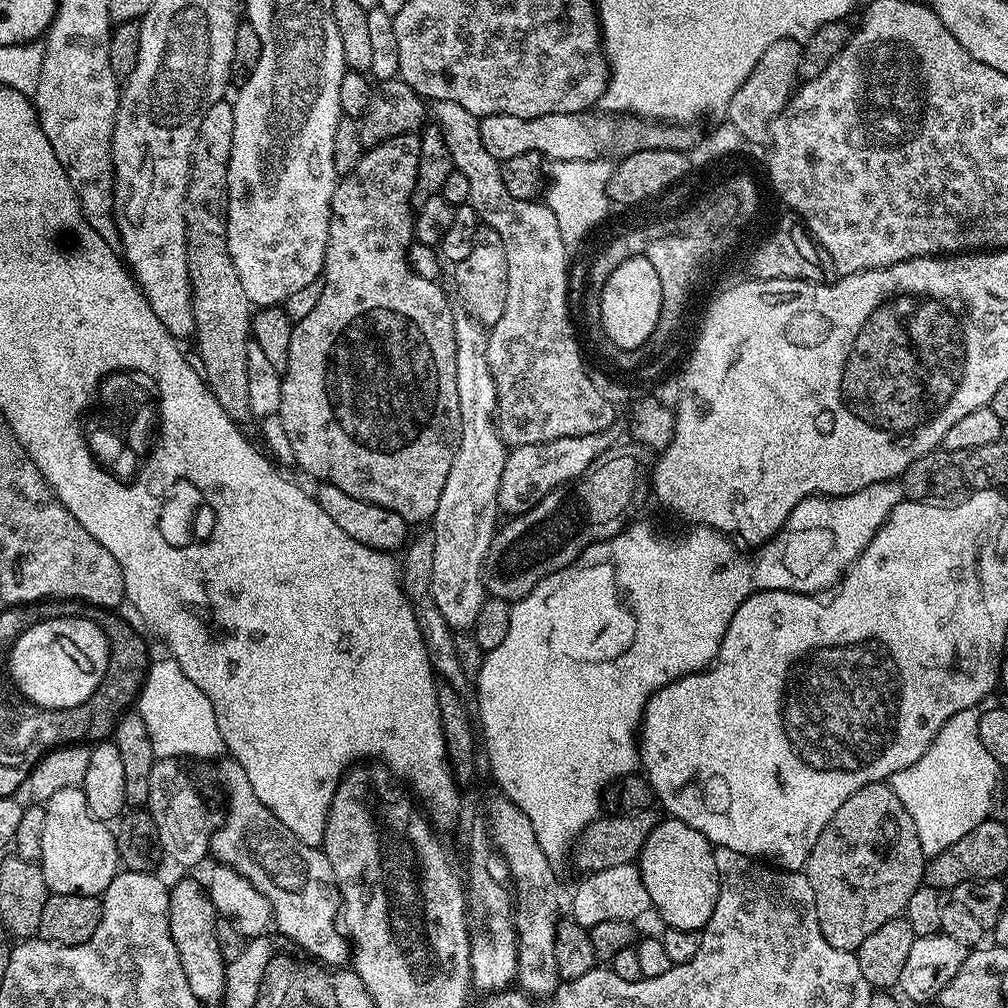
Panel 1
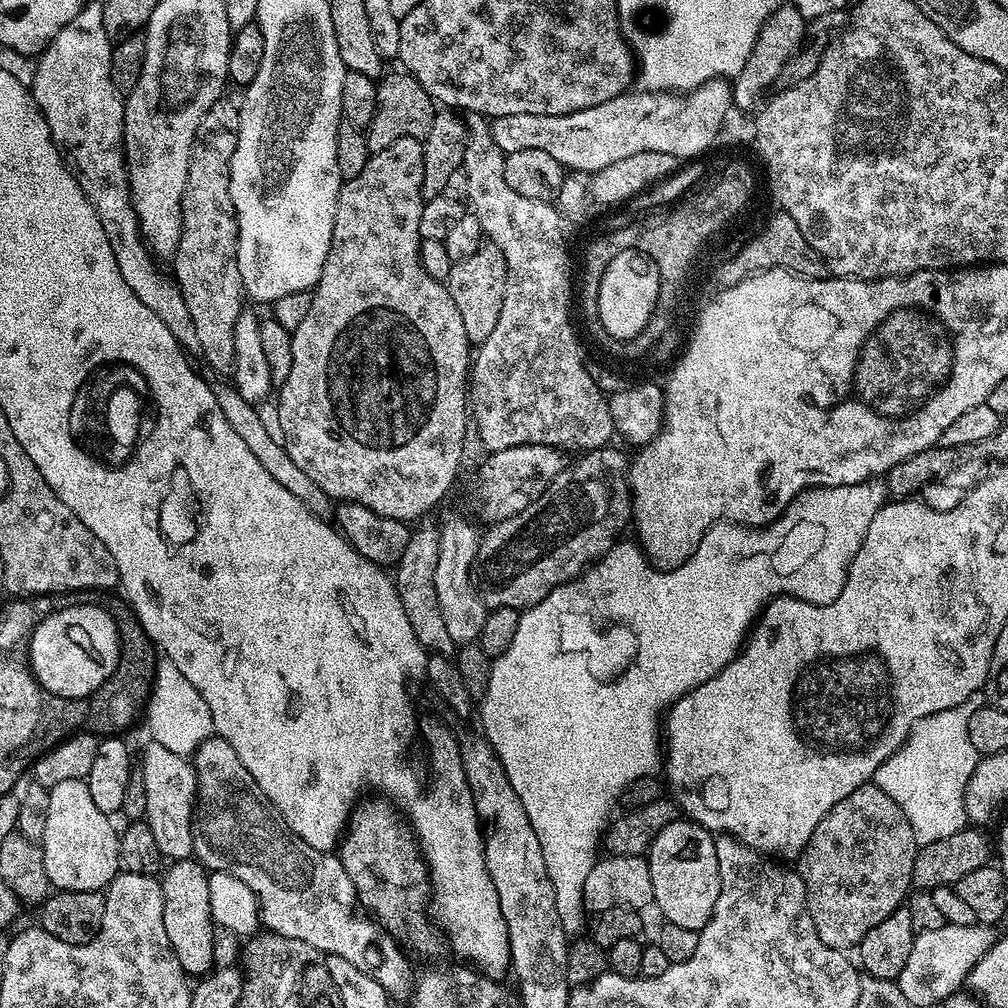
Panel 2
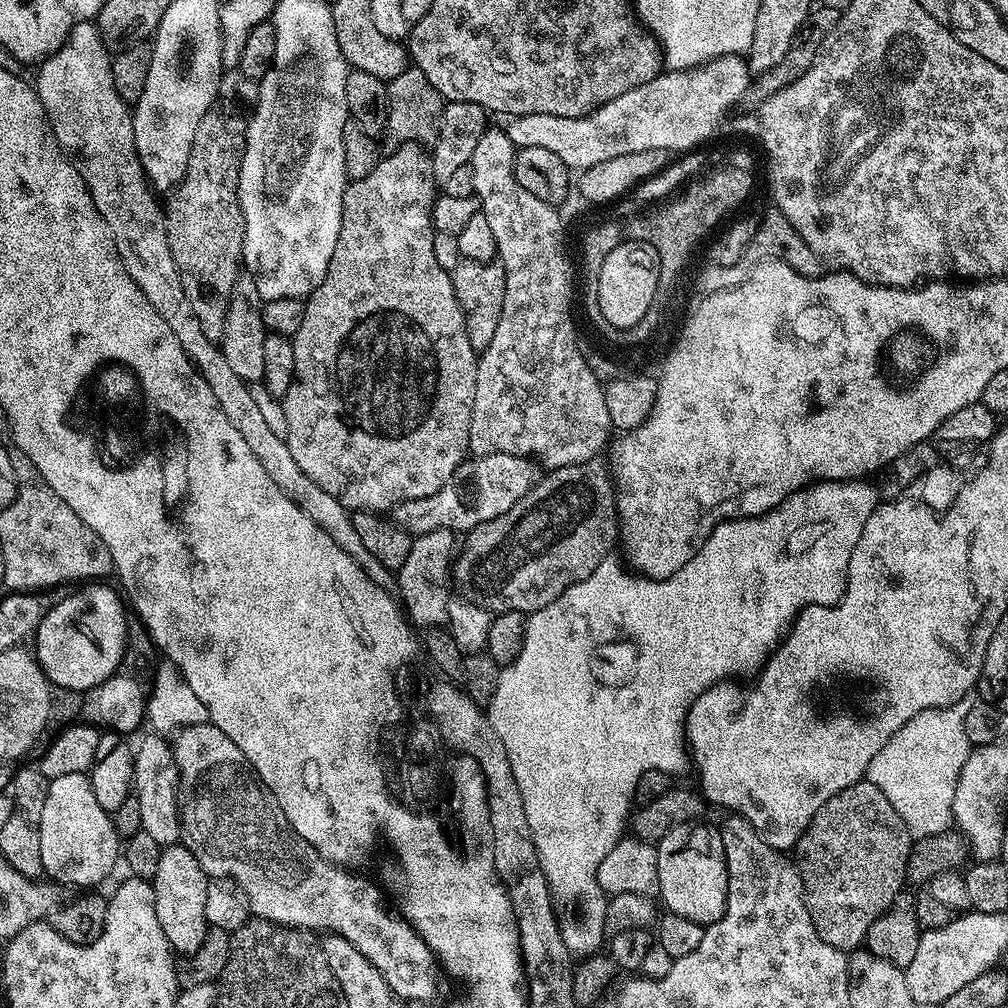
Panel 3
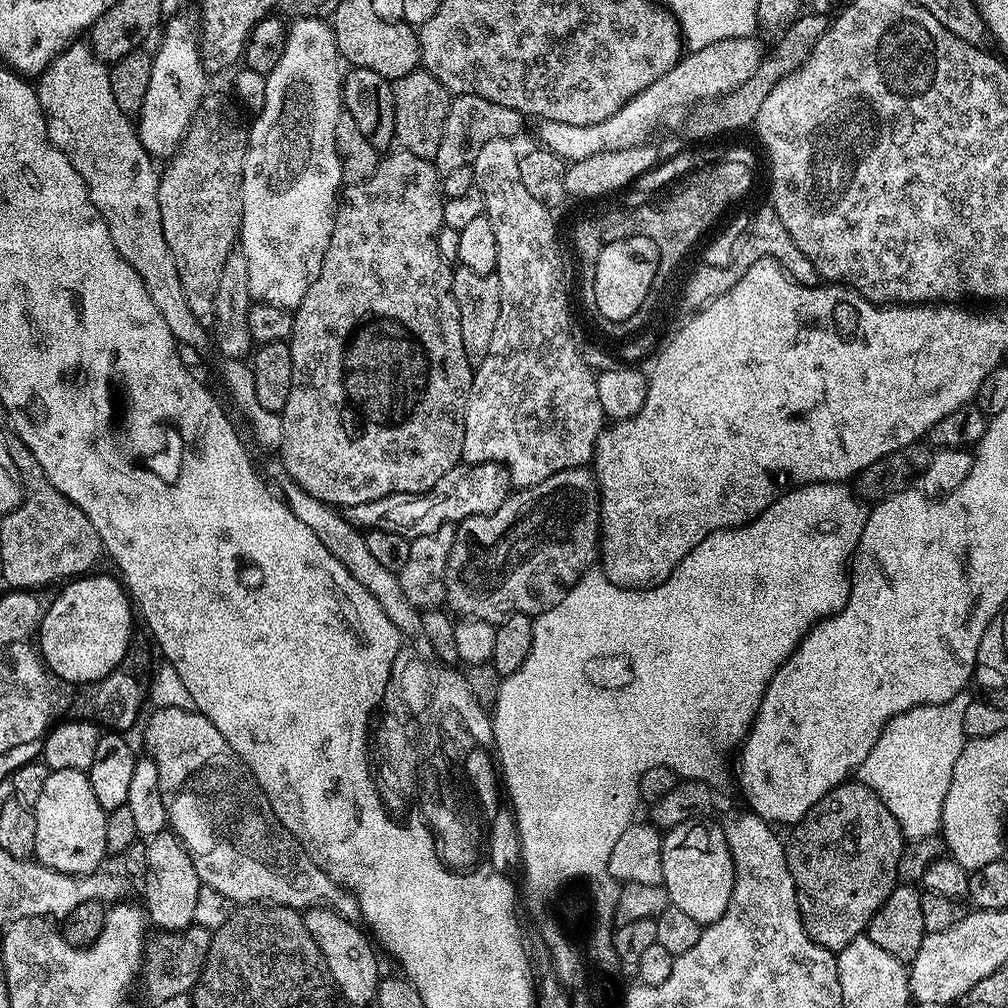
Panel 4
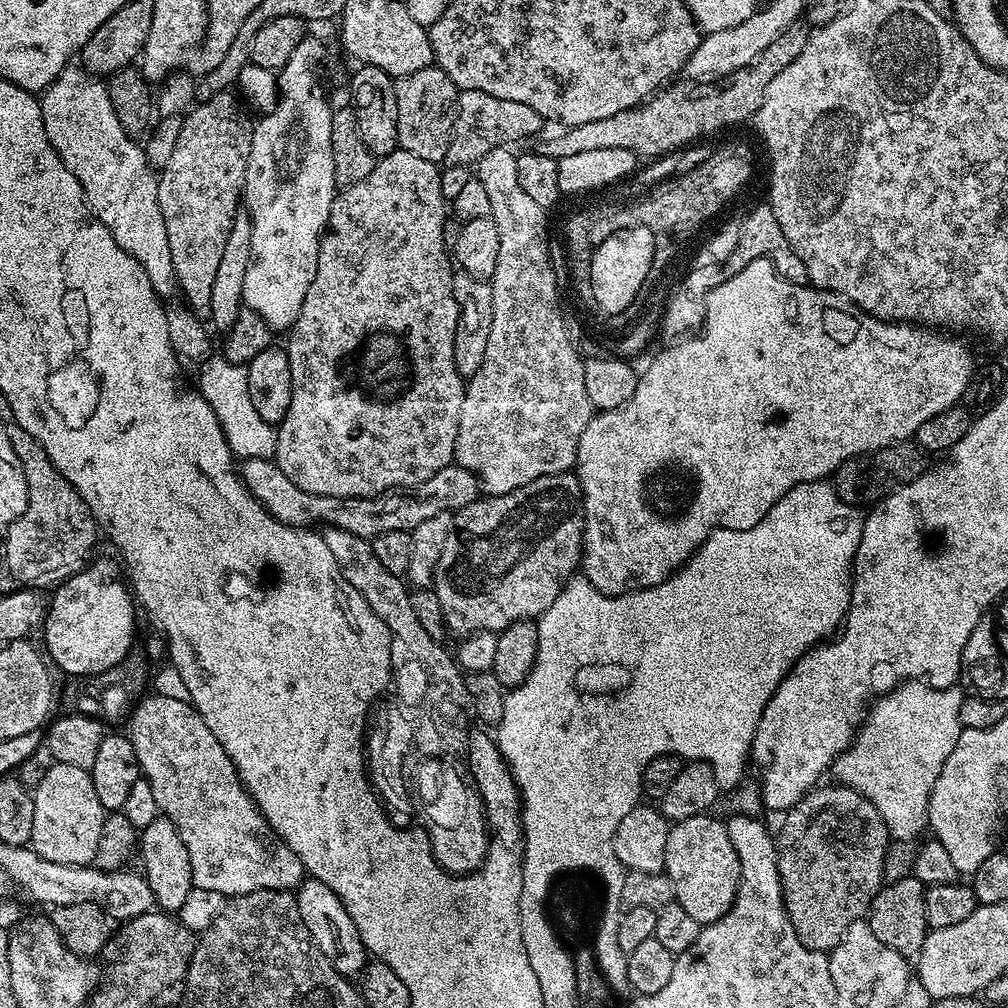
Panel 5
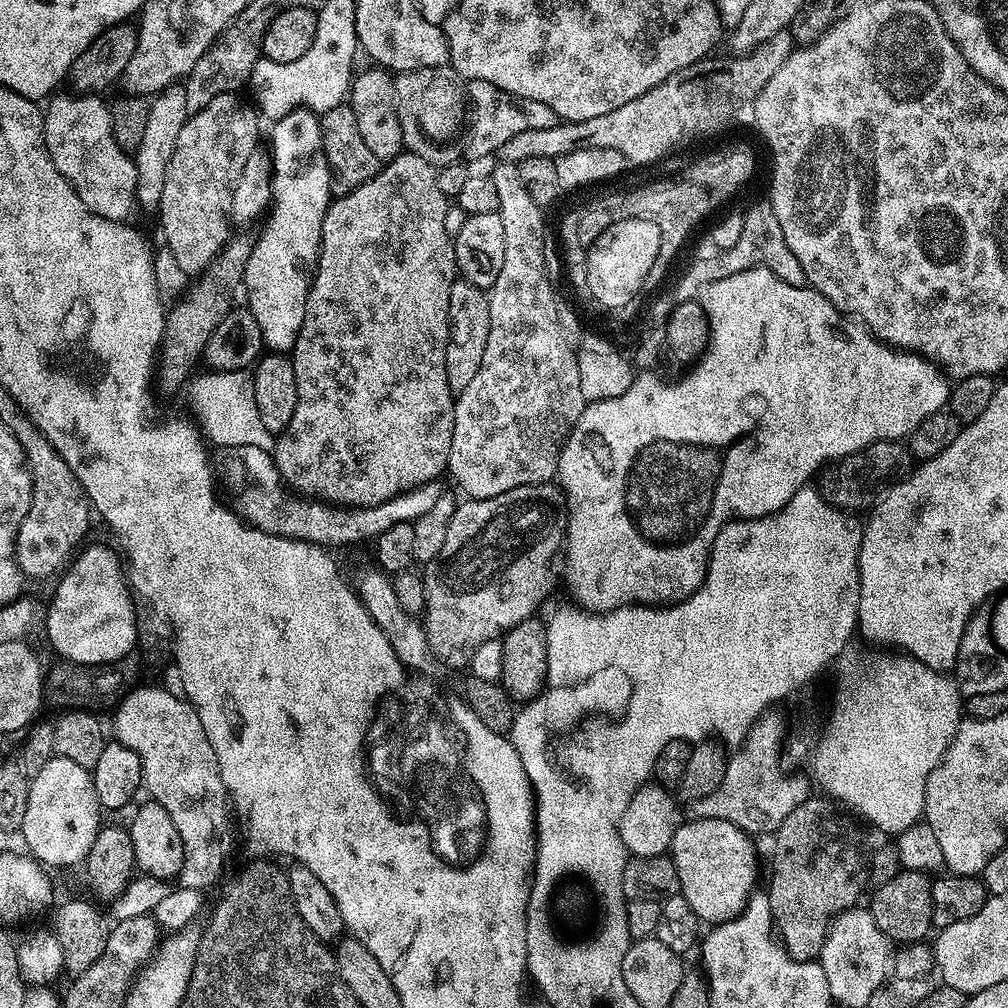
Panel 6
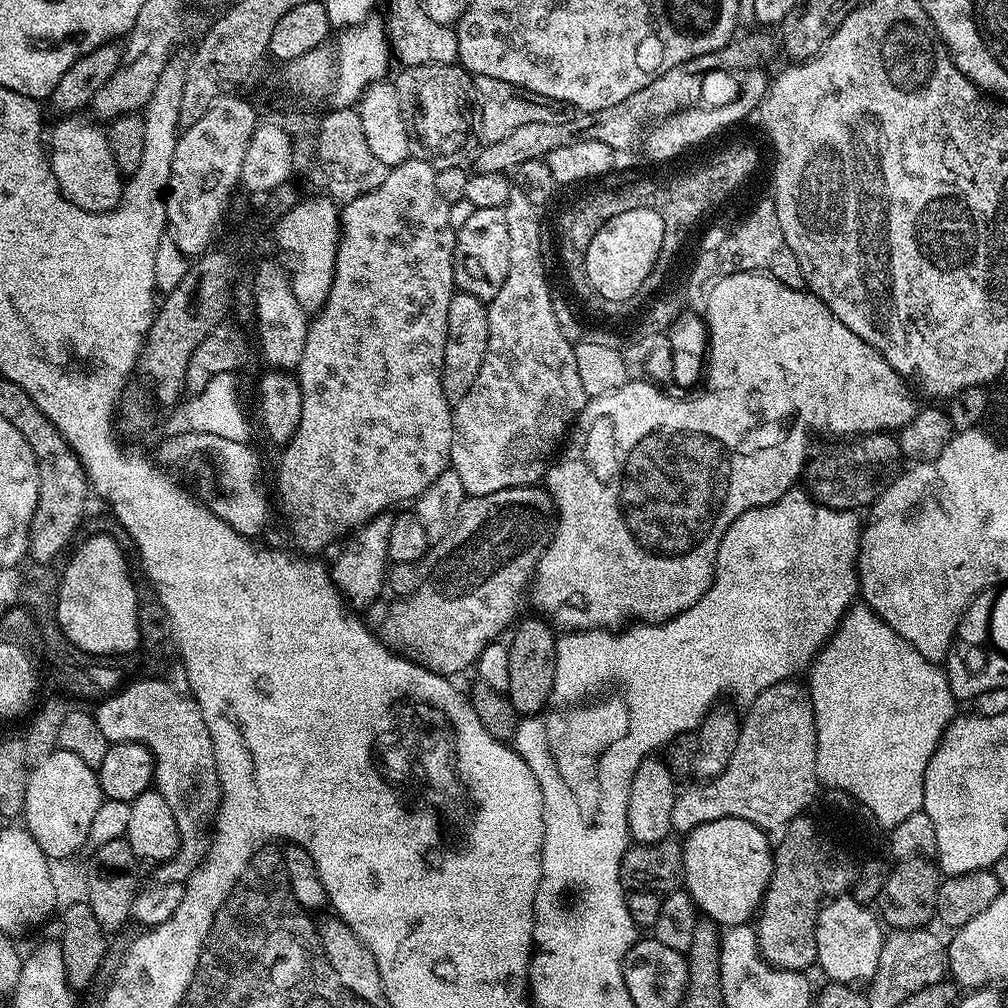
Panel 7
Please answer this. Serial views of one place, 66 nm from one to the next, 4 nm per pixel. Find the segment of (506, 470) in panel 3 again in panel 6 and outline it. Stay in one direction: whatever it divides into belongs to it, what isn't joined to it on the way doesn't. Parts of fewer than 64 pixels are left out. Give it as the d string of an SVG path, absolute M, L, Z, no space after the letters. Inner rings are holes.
M234 446L233 448L223 449L224 456L218 460L218 480L224 488L233 496L234 507L249 524L253 524L256 528L263 532L270 532L275 536L286 536L295 540L305 540L311 544L319 544L329 550L337 550L346 544L360 544L363 540L368 542L375 541L377 536L381 536L386 530L390 530L390 526L398 526L399 524L410 524L418 518L422 518L422 514L426 514L426 510L430 510L434 506L434 502L438 502L438 498L445 495L446 488L440 485L439 479L434 479L429 484L423 484L417 488L411 488L408 492L400 492L398 495L390 498L381 504L371 504L365 508L357 508L355 506L345 506L343 504L330 504L327 500L318 500L311 496L302 496L295 490L290 490L285 484L284 479L280 477L280 471L276 465L272 452L262 450L258 446Z

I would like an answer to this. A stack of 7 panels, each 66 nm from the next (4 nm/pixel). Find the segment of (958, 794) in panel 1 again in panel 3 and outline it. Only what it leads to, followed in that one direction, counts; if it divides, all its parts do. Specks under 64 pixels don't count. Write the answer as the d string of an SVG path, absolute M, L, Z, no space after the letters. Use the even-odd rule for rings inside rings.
M966 695L945 708L931 708L922 710L922 714L914 714L914 718L910 718L910 722L906 722L906 726L902 726L895 732L890 742L886 742L886 746L882 746L878 754L874 754L874 762L870 762L866 777L867 783L878 786L878 790L886 796L890 806L894 806L898 818L908 829L908 835L913 838L933 836L939 832L949 831L953 823L954 790L958 774L962 766L966 764L970 751L966 738L966 713L972 709L973 703L973 697Z

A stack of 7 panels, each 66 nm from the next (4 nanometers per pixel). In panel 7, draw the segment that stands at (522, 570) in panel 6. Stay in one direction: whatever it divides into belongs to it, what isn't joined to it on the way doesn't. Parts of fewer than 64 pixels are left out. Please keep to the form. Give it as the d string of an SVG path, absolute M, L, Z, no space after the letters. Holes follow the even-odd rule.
M529 486L527 488L511 488L510 490L498 490L494 494L485 496L468 496L465 499L464 507L460 510L460 516L454 522L454 526L446 533L441 540L435 541L424 553L423 560L419 561L418 571L420 581L418 586L410 595L395 601L396 605L384 616L384 621L378 627L379 639L383 640L393 652L402 657L407 657L415 664L420 664L422 668L428 668L431 672L436 672L439 676L456 678L459 672L464 672L475 665L476 659L482 654L486 645L493 643L497 639L499 632L507 633L510 625L517 619L516 611L520 608L520 599L525 599L529 591L532 577L536 574L536 567L544 553L544 547L552 540L554 531L554 505L552 497L540 486Z

